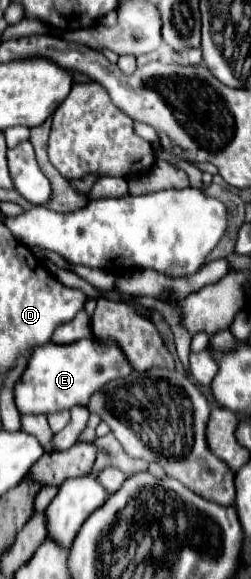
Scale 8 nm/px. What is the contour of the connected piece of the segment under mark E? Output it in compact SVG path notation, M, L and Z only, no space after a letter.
M80 339L70 345L46 343L34 349L34 355L16 383L16 407L20 413L56 413L72 409L74 405L86 407L90 397L114 379L128 377L132 373L130 363L122 349L114 341Z

